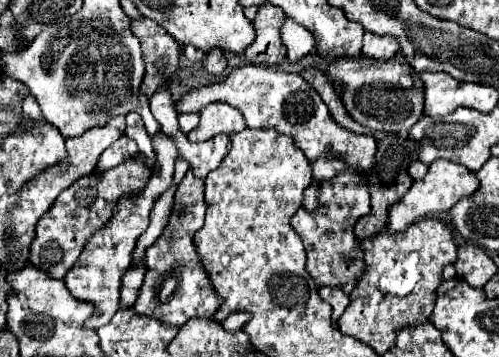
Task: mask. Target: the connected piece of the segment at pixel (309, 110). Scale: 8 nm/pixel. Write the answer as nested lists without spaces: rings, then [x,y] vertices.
[[[259,65],[237,67],[221,81],[201,85],[185,93],[179,101],[175,101],[175,109],[177,113],[201,113],[201,109],[205,109],[213,101],[223,101],[237,107],[249,127],[277,129],[279,133],[291,135],[295,139],[295,145],[303,149],[309,161],[315,161],[317,157],[341,157],[347,167],[359,173],[367,173],[373,167],[377,151],[375,137],[355,135],[353,131],[341,127],[329,113],[319,93],[295,73]]]

